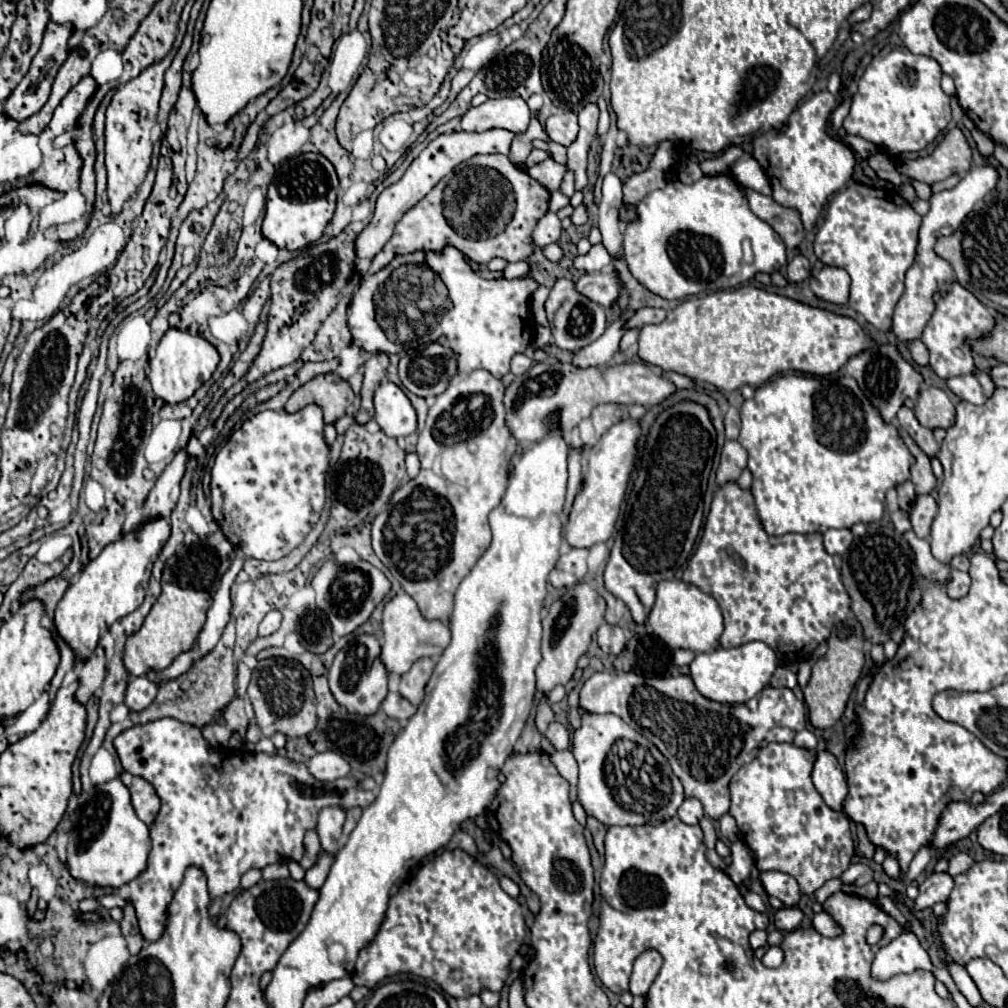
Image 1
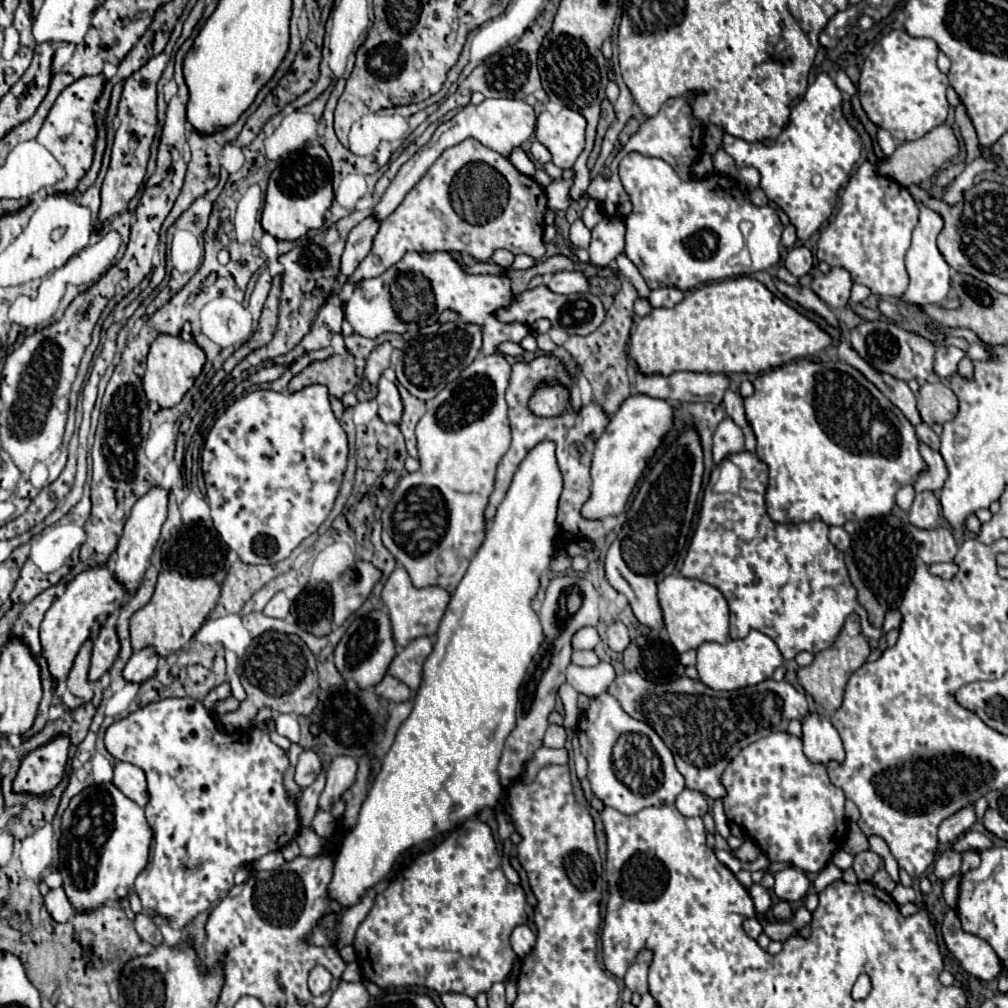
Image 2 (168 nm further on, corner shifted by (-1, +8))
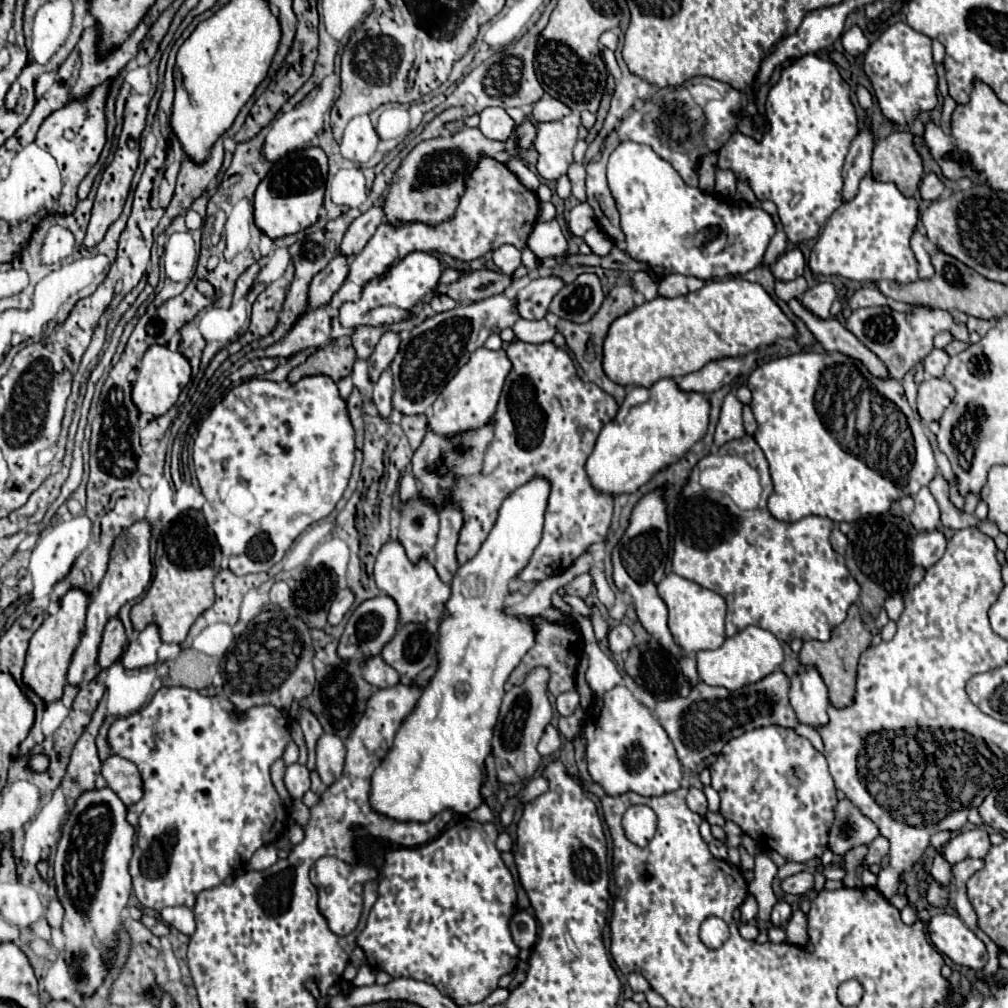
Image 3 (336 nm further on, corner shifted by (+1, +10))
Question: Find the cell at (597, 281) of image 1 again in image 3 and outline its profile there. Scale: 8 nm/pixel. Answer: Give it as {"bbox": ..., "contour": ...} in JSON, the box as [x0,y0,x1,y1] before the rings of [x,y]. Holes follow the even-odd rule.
{"bbox":[515,276,565,320],"contour":[[[557,276],[531,280],[515,296],[515,300],[517,300],[517,304],[515,304],[517,314],[521,318],[525,318],[525,320],[541,320],[547,314],[553,296],[559,292],[559,288],[563,284],[565,282],[561,278],[557,278]]]}

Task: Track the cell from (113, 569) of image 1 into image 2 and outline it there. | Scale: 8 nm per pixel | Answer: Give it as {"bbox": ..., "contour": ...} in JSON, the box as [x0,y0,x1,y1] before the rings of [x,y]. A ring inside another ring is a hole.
{"bbox":[41,564,129,680],"contour":[[[107,564],[89,568],[81,574],[77,574],[67,584],[65,594],[51,604],[49,612],[45,614],[45,618],[41,622],[43,654],[49,662],[49,670],[55,680],[67,678],[67,674],[73,668],[73,660],[75,660],[77,652],[81,650],[81,644],[85,644],[85,640],[93,638],[99,632],[99,628],[105,626],[107,618],[125,604],[127,598],[129,598],[129,592],[125,592],[125,588],[121,588],[121,584],[117,584],[117,576],[113,576],[113,572],[109,572]]]}

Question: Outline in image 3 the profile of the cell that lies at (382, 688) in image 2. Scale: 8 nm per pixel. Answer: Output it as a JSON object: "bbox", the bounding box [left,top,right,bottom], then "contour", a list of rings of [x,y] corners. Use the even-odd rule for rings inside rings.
{"bbox":[361,656,399,688],"contour":[[[371,656],[371,658],[367,658],[367,660],[363,662],[361,670],[363,670],[363,678],[365,678],[369,684],[377,686],[377,688],[395,686],[395,684],[399,682],[399,674],[397,674],[391,666],[387,666],[381,656]]]}

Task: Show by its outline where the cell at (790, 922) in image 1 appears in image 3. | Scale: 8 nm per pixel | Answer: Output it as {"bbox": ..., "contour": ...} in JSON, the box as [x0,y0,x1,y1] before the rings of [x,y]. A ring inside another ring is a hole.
{"bbox":[771,902,791,928],"contour":[[[777,902],[773,906],[773,912],[771,912],[771,922],[773,926],[779,926],[779,928],[785,928],[787,922],[791,918],[791,906],[787,902]]]}

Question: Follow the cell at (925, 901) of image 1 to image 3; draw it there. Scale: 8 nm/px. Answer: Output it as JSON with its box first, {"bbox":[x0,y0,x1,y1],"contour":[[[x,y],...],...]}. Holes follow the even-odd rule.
{"bbox":[943,828,991,864],"contour":[[[983,828],[963,830],[949,840],[949,844],[943,848],[943,856],[949,864],[955,864],[963,858],[985,858],[989,848],[991,842],[987,830]]]}

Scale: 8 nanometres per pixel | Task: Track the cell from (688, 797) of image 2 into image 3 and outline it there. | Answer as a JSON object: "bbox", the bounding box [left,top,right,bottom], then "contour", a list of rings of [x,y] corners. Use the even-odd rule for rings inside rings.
{"bbox":[687,788,709,818],"contour":[[[689,788],[687,806],[689,806],[693,812],[697,812],[701,818],[705,818],[705,814],[709,812],[709,810],[707,810],[707,798],[705,798],[703,790],[697,790],[697,788]]]}

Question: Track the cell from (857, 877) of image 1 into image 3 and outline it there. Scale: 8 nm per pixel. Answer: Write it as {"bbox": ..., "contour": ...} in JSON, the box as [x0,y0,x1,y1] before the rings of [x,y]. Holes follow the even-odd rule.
{"bbox":[865,836,889,866],"contour":[[[883,836],[875,838],[869,844],[869,852],[867,852],[867,858],[865,858],[865,866],[867,864],[879,864],[879,862],[883,862],[883,858],[887,854],[889,854],[889,842],[887,842],[887,838],[883,838]]]}

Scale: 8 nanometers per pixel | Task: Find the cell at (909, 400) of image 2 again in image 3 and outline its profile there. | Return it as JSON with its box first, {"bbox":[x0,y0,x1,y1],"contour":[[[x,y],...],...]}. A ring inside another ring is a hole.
{"bbox":[789,300,887,378],"contour":[[[791,300],[789,302],[789,308],[791,312],[805,322],[805,326],[809,328],[809,332],[815,336],[817,342],[823,344],[825,350],[839,350],[855,360],[861,360],[869,372],[873,376],[879,376],[879,378],[887,378],[887,368],[883,366],[883,362],[871,354],[871,350],[867,350],[845,326],[841,326],[835,318],[829,318],[829,320],[819,320],[817,316],[813,316],[811,312],[807,312],[803,308],[803,304],[799,300]]]}

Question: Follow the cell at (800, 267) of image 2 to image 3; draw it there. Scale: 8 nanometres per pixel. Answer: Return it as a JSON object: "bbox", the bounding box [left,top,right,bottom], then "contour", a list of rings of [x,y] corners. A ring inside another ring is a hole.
{"bbox":[771,250,805,282],"contour":[[[789,250],[789,252],[781,254],[777,258],[777,262],[771,266],[775,280],[779,280],[779,282],[795,280],[797,276],[803,274],[803,270],[805,270],[805,258],[799,250]]]}

